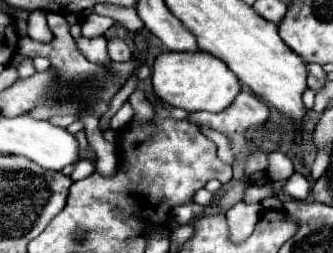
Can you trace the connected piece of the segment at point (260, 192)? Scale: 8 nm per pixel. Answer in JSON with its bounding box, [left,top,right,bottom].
[243,183,274,203]

